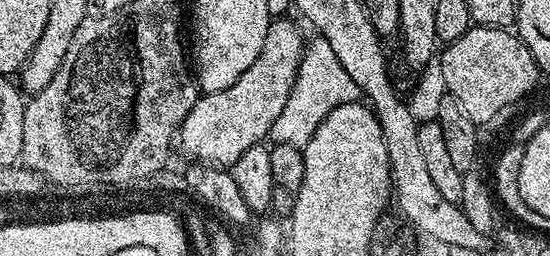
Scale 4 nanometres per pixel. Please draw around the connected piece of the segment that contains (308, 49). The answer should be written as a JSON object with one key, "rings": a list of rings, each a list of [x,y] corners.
{"rings":[[[320,36],[305,43],[302,51],[302,59],[296,72],[296,80],[292,84],[292,90],[288,96],[288,102],[284,104],[284,110],[272,124],[268,138],[271,143],[292,144],[296,147],[303,147],[312,138],[312,132],[342,102],[357,102],[360,95],[356,84],[340,68],[340,60],[336,60],[336,52],[328,48],[328,44]]]}

